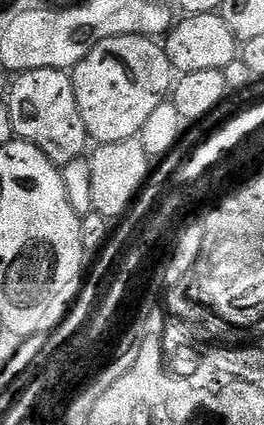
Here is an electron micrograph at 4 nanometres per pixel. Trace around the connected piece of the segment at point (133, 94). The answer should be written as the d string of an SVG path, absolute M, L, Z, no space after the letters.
M120 35L96 43L96 47L92 47L88 55L84 55L81 63L74 66L72 76L76 91L76 107L80 107L80 119L84 119L84 127L89 140L107 145L117 141L126 141L130 137L138 137L141 134L144 123L148 123L148 115L152 115L156 107L167 104L176 73L165 48L155 38Z

